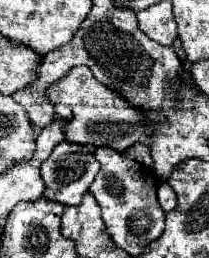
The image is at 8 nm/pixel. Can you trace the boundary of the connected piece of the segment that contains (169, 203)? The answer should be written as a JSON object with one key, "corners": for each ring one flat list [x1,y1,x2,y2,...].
{"corners":[[166,181,158,185,158,201,160,201,160,205,162,205,162,209,166,213,176,207,176,193,174,193,174,189]]}

